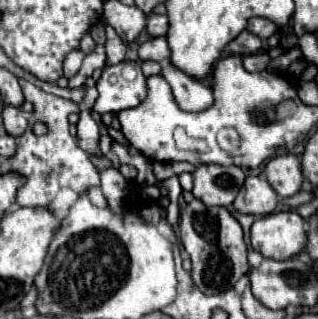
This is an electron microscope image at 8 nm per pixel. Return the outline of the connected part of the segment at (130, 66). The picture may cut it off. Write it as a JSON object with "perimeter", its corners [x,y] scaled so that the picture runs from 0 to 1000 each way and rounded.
{"perimeter":[[[381,191],[324,216],[305,254],[311,304],[292,329],[305,354],[374,354],[431,335],[462,304],[462,241],[425,191]]]}

